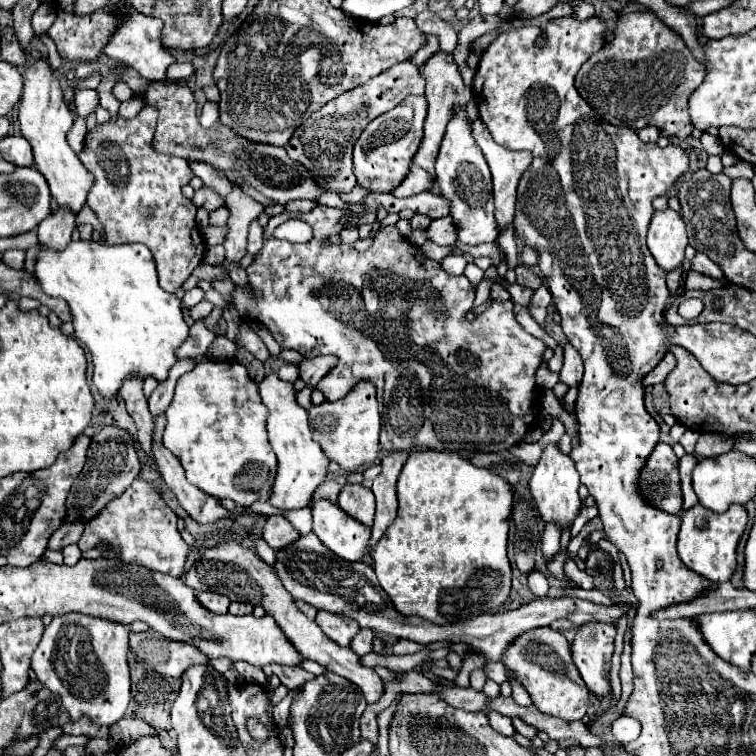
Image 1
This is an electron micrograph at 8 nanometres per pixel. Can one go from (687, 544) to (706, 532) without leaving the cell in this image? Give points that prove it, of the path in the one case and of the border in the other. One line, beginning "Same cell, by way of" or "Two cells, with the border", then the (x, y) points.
Same cell, by way of (696, 537)

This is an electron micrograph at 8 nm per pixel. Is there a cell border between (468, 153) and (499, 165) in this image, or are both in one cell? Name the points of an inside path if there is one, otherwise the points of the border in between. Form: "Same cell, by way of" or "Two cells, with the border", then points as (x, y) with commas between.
Two cells, with the border (471, 125), (472, 135), (478, 144), (479, 150), (482, 150), (492, 174), (495, 220), (500, 233)

